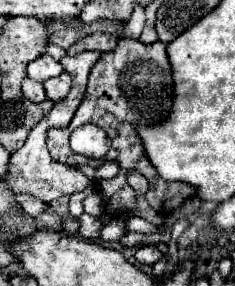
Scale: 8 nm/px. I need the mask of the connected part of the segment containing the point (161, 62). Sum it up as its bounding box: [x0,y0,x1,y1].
[48,38,172,214]

